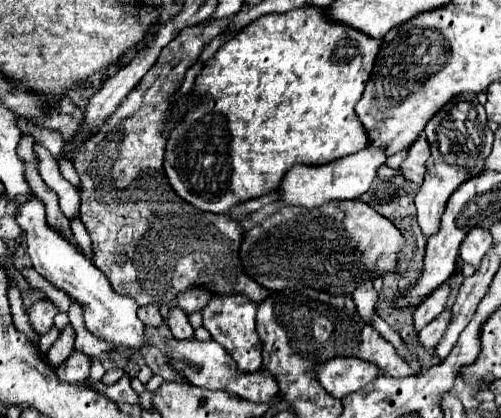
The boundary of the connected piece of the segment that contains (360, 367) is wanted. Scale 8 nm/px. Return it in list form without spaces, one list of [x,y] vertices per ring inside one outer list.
[[[336,357],[334,361],[318,365],[318,383],[336,399],[344,399],[356,389],[362,389],[378,375],[380,369],[374,363],[366,363],[356,357]]]

